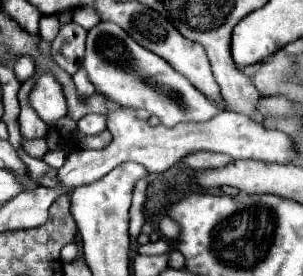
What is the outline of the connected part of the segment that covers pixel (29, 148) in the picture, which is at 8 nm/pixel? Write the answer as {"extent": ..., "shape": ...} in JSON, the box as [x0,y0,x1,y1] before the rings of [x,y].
{"extent":[23,138,49,158],"shape":[[[39,138],[39,140],[35,140],[35,142],[25,140],[25,142],[23,142],[23,150],[25,150],[27,154],[31,154],[33,158],[41,158],[49,148],[47,148],[45,138]]]}

